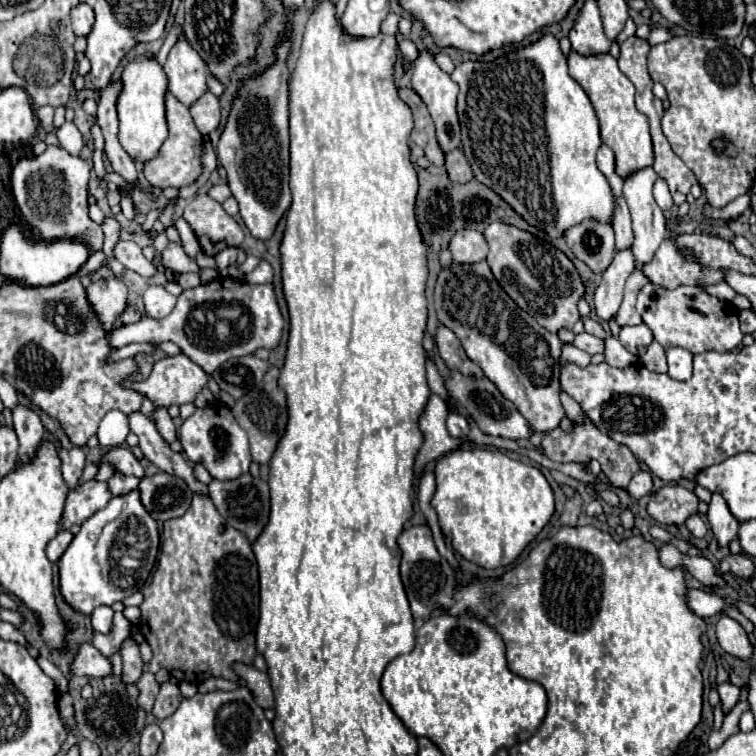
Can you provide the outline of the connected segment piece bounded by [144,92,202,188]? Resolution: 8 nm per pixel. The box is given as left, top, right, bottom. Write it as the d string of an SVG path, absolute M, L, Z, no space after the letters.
M170 92L166 94L166 118L168 118L170 136L162 144L160 152L152 160L148 160L148 164L144 164L144 176L152 186L158 186L158 188L168 188L168 186L182 188L192 184L202 172L202 164L200 164L202 134L198 132L190 110L184 104L180 104Z

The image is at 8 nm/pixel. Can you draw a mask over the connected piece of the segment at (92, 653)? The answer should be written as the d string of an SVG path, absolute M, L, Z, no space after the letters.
M82 644L72 664L72 672L78 676L106 678L112 674L112 662L106 656L102 656L92 644Z

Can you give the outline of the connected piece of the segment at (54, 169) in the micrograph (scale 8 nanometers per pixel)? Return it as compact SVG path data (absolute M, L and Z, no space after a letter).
M48 146L44 154L36 158L22 158L12 170L12 194L24 216L24 220L34 228L36 238L74 238L92 248L92 252L102 248L104 234L102 228L88 216L88 178L90 166L78 156L70 156L60 146Z

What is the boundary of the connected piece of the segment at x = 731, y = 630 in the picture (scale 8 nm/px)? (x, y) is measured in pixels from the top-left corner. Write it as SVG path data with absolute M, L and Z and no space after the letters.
M722 616L716 624L716 636L718 636L718 644L722 646L722 650L726 650L728 654L740 658L740 660L748 660L754 654L754 646L748 640L748 634L744 632L744 628L728 618Z

